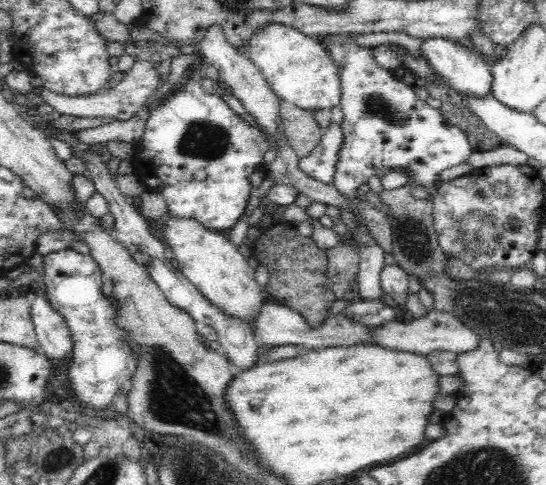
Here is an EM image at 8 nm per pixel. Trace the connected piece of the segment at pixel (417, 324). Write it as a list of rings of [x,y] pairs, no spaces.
[[[433,310],[419,319],[390,320],[382,326],[374,327],[372,340],[366,344],[423,355],[437,350],[462,354],[476,348],[476,344],[480,342],[478,338],[479,336],[469,326],[462,324],[453,314]]]

